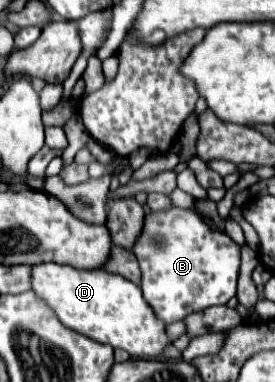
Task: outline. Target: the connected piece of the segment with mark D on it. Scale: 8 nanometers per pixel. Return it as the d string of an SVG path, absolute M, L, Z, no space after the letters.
M51 262L37 264L31 270L31 290L55 312L55 316L59 318L63 326L95 342L121 348L129 352L133 358L157 358L169 342L165 336L165 324L159 324L159 320L155 320L151 306L141 296L141 288L137 284L131 284L131 280L123 280L121 276L115 276L107 270L77 270L71 266L61 266L61 264L51 264Z

